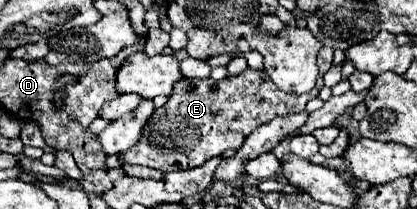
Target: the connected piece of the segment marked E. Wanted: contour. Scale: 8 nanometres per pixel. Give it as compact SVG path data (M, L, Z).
M323 46L317 54L317 86L313 86L309 94L281 92L263 70L257 72L251 68L247 68L241 76L227 76L223 80L183 78L173 88L167 104L153 112L145 124L141 140L137 140L137 146L119 154L119 162L155 168L165 174L173 170L197 168L209 158L221 156L225 150L239 150L245 136L251 134L257 126L273 120L275 116L303 112L305 104L323 88L321 78L331 68L331 60L333 50Z

